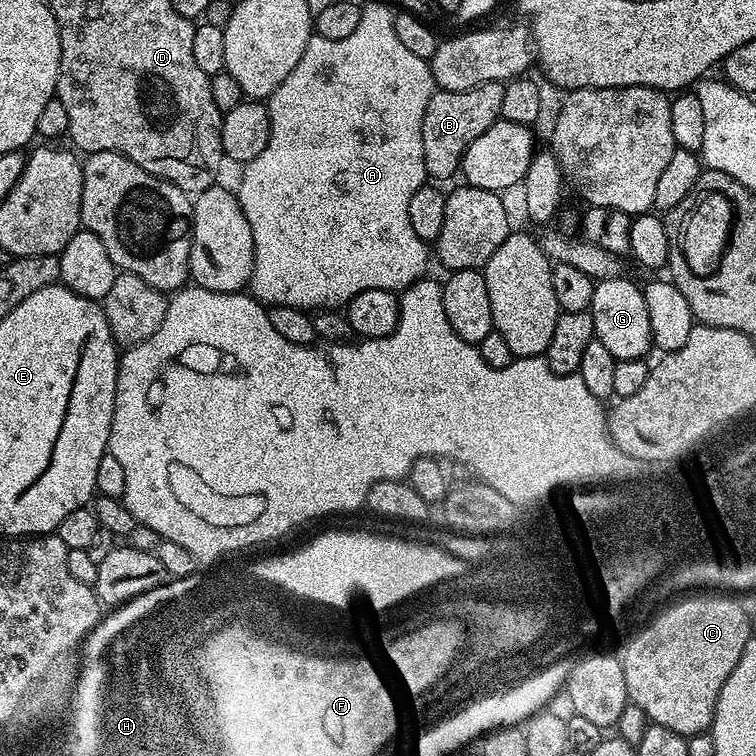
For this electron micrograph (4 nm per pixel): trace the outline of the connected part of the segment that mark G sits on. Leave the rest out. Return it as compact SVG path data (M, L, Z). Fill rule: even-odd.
M621 274L609 280L596 281L590 309L594 318L595 339L600 340L617 361L642 360L654 348L650 334L650 314L646 314L643 287L626 277L627 275Z

